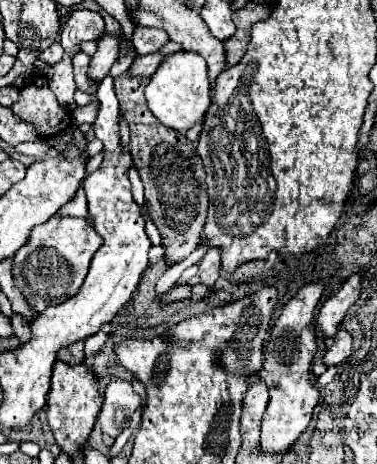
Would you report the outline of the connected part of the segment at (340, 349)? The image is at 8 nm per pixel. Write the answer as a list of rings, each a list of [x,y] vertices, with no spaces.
[[[334,336],[334,344],[324,354],[326,366],[342,364],[352,352],[352,336]]]

